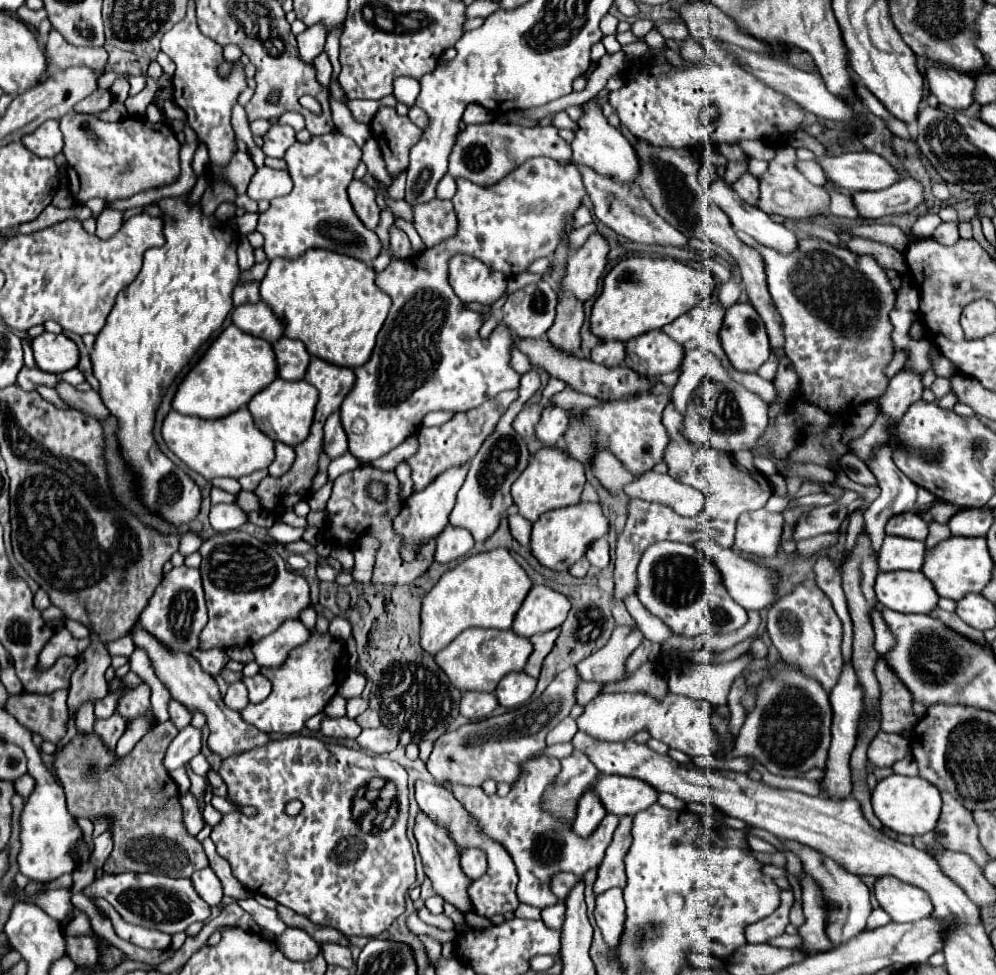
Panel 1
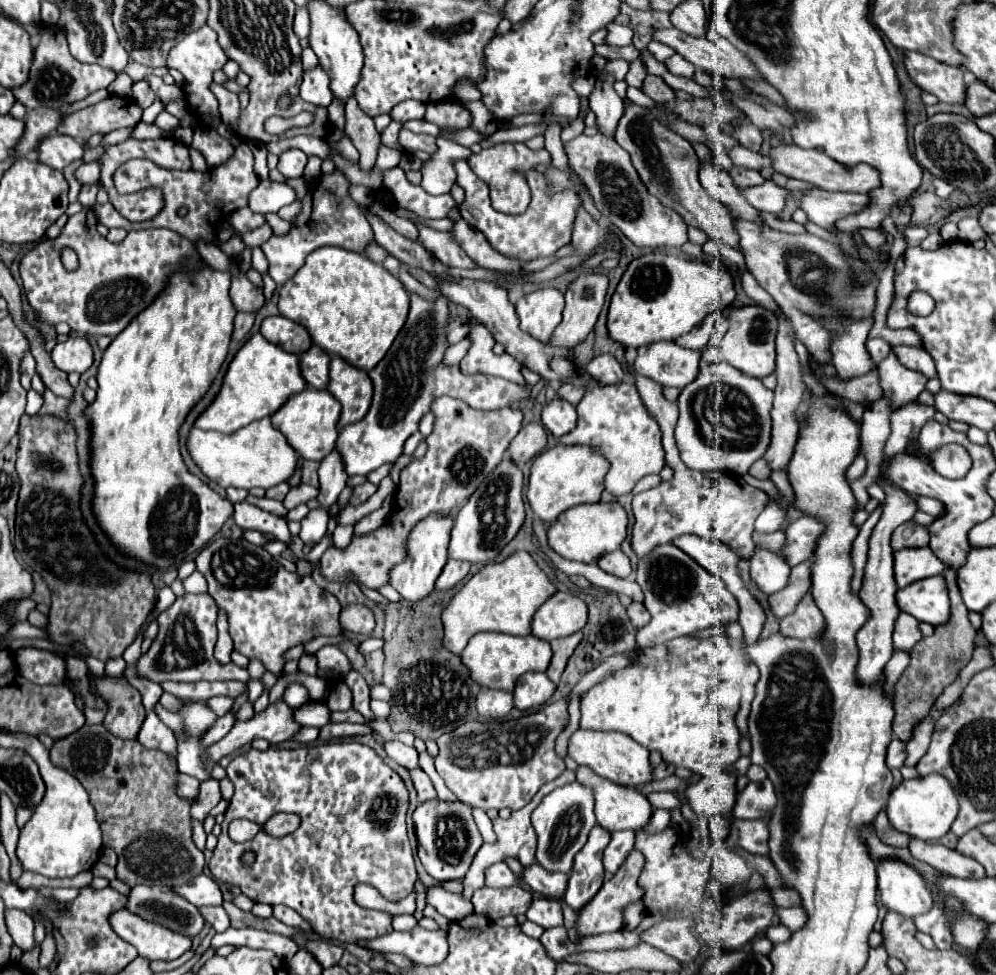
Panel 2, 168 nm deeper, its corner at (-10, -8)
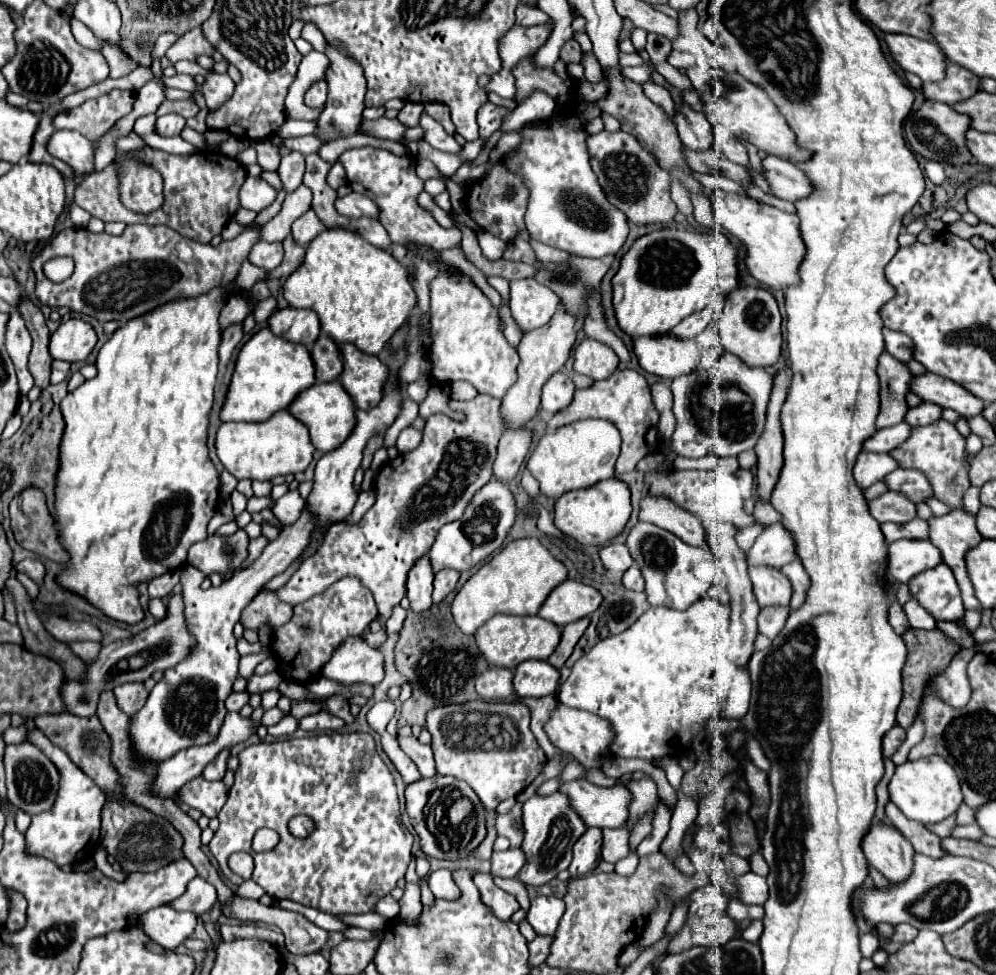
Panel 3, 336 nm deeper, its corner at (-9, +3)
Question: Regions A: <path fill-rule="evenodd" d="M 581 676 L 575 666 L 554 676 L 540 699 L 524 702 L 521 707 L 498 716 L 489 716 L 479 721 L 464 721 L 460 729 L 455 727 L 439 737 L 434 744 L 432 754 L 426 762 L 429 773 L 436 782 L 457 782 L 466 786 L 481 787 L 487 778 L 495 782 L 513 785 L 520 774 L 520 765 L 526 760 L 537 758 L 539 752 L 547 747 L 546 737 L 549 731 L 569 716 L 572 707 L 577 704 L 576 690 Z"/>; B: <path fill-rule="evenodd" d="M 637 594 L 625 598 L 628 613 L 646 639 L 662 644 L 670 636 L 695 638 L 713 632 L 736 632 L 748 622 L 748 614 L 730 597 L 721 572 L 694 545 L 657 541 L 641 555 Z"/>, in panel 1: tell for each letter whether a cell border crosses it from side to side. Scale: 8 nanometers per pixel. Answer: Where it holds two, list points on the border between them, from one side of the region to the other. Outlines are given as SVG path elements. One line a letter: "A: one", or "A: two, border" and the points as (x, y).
A: one
B: two, border (637, 594), (636, 597), (641, 604), (657, 616), (674, 633)

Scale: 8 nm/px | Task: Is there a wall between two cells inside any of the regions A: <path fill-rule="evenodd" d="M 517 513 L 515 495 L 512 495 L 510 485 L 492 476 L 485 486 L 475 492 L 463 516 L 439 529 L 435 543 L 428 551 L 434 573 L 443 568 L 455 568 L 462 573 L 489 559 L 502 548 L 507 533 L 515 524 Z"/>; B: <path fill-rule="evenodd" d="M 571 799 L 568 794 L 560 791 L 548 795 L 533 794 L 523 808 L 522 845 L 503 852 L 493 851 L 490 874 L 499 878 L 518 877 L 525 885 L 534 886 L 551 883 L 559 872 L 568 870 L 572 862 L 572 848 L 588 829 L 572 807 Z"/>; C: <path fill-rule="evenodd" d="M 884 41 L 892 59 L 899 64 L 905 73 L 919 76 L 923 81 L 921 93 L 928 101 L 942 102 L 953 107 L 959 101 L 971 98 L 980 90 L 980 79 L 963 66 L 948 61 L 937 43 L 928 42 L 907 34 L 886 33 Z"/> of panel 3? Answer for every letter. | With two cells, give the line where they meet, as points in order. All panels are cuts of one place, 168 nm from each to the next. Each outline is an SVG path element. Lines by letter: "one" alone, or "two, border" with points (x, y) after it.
A: one
B: two, border (520, 847), (526, 861), (517, 873), (518, 876)
C: two, border (948, 61), (942, 79), (923, 82)

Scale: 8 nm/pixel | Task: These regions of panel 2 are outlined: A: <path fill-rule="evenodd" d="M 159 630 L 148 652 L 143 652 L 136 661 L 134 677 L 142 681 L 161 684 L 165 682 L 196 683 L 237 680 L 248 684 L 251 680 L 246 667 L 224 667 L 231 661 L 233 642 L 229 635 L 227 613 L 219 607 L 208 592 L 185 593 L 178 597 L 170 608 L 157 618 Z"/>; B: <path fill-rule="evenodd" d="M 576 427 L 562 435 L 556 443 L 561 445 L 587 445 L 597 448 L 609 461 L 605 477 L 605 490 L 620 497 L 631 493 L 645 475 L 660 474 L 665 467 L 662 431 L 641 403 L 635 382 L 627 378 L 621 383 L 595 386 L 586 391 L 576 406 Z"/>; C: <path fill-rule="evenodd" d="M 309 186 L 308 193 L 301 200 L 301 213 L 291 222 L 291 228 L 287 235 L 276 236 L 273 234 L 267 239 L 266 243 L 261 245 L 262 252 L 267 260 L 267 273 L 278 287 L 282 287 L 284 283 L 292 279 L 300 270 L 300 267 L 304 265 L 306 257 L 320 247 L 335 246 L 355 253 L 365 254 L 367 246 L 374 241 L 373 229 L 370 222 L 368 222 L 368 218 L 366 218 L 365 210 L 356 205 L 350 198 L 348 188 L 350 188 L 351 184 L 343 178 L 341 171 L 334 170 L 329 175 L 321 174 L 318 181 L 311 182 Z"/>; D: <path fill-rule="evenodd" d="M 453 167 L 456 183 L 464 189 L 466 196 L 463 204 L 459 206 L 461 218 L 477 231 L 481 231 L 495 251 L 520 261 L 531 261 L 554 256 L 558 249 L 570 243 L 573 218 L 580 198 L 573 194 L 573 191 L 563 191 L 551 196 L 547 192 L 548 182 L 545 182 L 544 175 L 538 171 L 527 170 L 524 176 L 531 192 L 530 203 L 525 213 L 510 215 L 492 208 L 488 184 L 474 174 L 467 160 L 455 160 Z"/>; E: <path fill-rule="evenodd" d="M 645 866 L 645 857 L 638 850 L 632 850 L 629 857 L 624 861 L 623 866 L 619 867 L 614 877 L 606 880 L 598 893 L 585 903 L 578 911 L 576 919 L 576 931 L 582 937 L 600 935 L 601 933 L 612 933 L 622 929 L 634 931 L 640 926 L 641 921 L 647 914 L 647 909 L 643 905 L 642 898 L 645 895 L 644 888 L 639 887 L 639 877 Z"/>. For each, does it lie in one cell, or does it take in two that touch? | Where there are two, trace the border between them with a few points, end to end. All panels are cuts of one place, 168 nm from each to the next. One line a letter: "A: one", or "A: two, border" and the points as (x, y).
A: two, border (219, 610), (216, 616), (216, 642), (213, 654), (223, 664)
B: one
C: one
D: one
E: two, border (641, 902), (632, 902), (623, 911), (623, 928)

